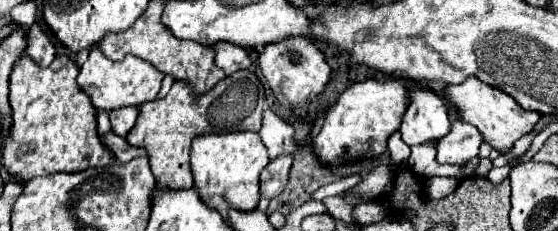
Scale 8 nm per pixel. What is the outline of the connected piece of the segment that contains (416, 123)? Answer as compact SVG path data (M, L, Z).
M415 86L409 90L409 106L399 128L407 146L447 136L449 124L449 108L441 96L425 86Z

